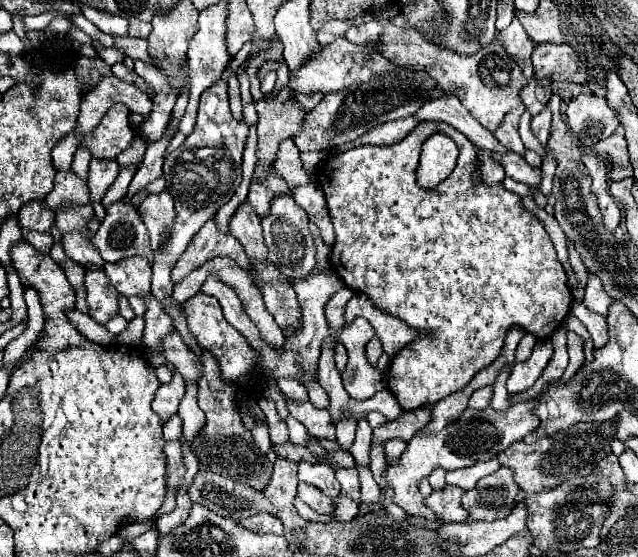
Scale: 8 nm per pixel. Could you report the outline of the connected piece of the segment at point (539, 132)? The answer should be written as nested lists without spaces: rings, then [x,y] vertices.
[[[543,109],[537,117],[531,119],[531,131],[535,133],[535,137],[539,139],[539,143],[541,143],[543,147],[547,145],[549,129],[551,129],[551,113],[549,113],[549,109]]]

